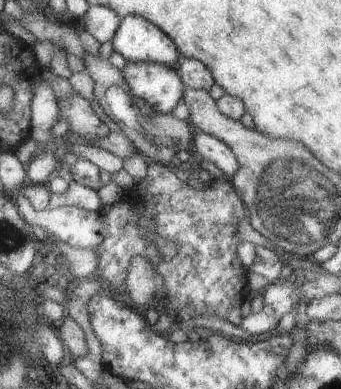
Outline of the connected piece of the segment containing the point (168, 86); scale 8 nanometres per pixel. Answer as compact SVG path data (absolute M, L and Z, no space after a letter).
M127 62L120 72L135 99L143 99L156 114L170 114L173 107L182 101L185 85L175 71L175 68L154 62Z

